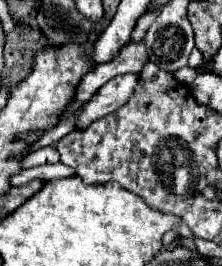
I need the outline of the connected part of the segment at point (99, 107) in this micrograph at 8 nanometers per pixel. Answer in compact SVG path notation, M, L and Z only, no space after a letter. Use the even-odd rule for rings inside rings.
M123 74L123 76L117 76L117 78L109 80L107 84L103 84L99 88L99 92L95 92L95 96L87 104L83 104L83 108L77 116L75 128L85 130L91 122L95 122L95 120L115 112L119 106L123 106L129 100L129 96L133 94L137 80L139 80L137 74Z

